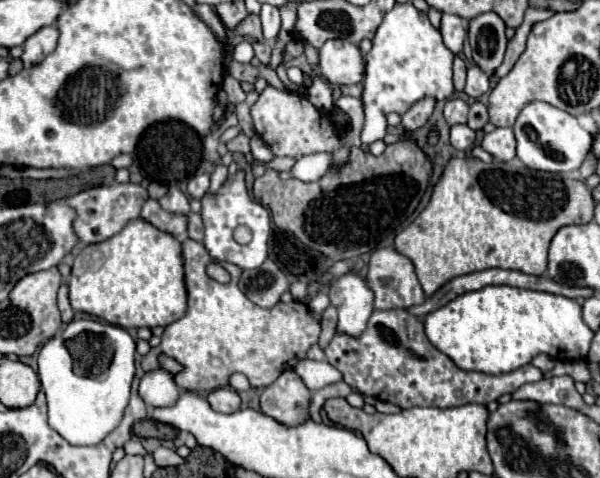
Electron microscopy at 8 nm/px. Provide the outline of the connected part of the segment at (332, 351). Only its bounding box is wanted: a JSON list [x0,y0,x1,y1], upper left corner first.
[324,309,542,409]

